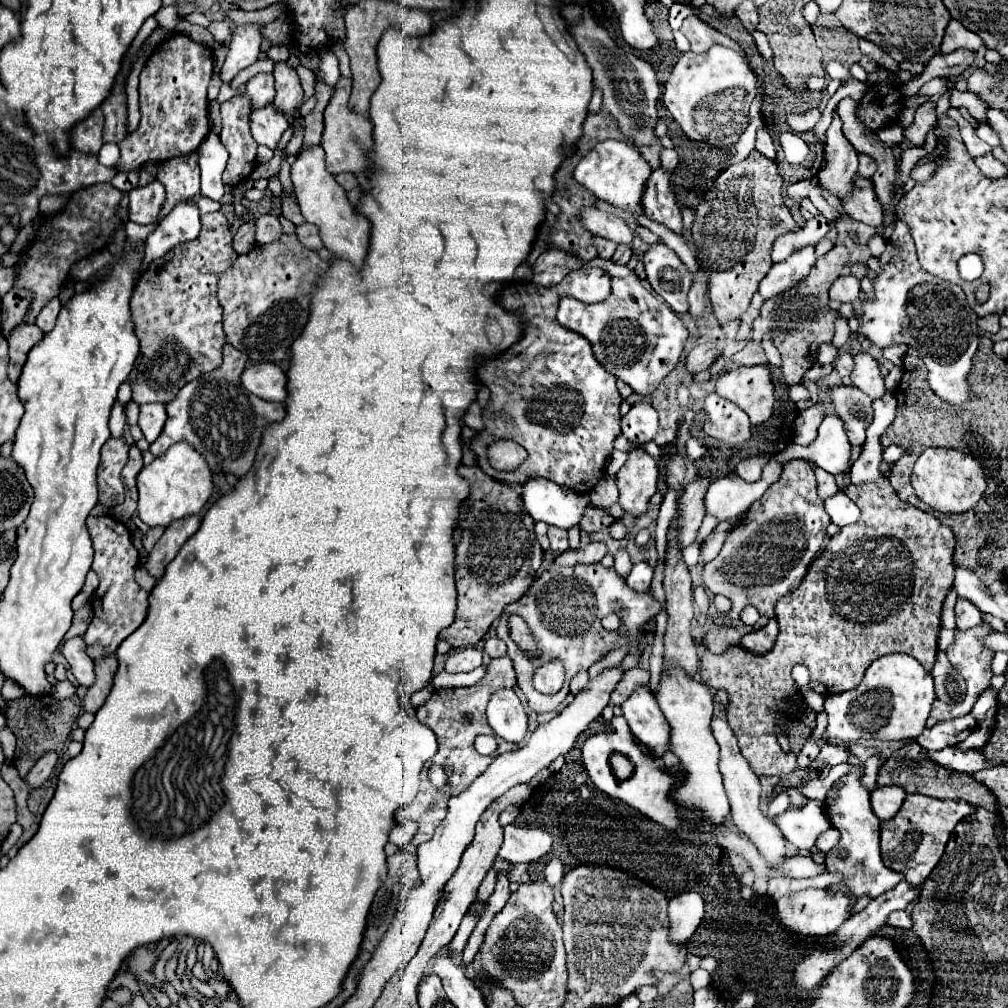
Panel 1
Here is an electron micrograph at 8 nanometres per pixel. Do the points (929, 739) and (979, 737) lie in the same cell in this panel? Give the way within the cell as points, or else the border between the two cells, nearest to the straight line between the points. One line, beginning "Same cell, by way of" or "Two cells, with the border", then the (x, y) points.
Two cells, with the border (955, 746), (956, 744), (959, 744), (961, 741), (964, 741), (972, 733), (972, 730), (975, 730), (979, 724)

